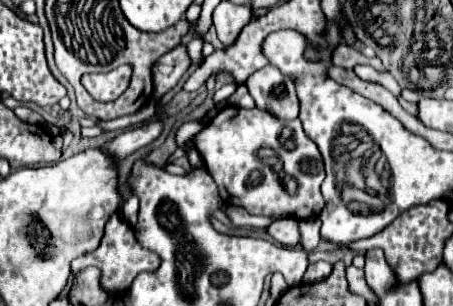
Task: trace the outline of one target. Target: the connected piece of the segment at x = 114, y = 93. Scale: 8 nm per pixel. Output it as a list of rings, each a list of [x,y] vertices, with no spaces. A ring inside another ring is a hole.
[[[123,64],[121,68],[115,68],[105,74],[89,74],[87,82],[83,80],[83,84],[89,86],[89,94],[95,100],[111,102],[125,92],[125,88],[129,86],[129,80],[131,80],[131,68]]]

